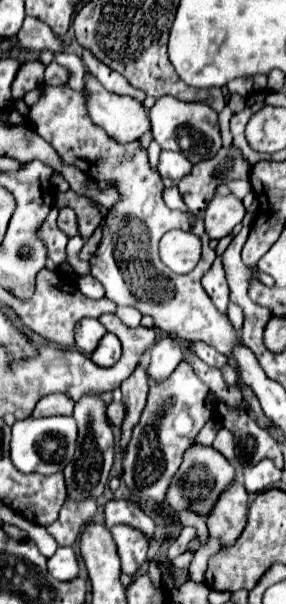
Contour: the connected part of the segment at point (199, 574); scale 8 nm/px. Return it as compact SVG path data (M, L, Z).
M210 538L204 548L196 550L196 554L194 554L194 558L192 558L190 566L188 566L188 578L194 580L194 582L198 582L198 584L204 584L206 562L208 562L208 558L212 556L212 552L216 552L216 550L220 550L220 548L222 548L222 544L220 544L218 540L212 540L212 538Z

